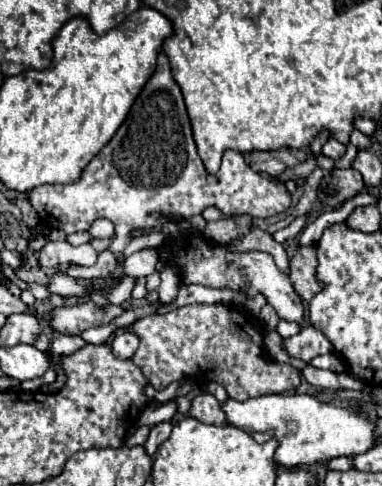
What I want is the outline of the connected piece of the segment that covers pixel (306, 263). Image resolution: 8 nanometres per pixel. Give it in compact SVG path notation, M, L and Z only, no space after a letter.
M300 247L290 259L290 281L304 301L310 301L316 293L324 289L324 283L316 279L316 267L318 259L314 247Z

